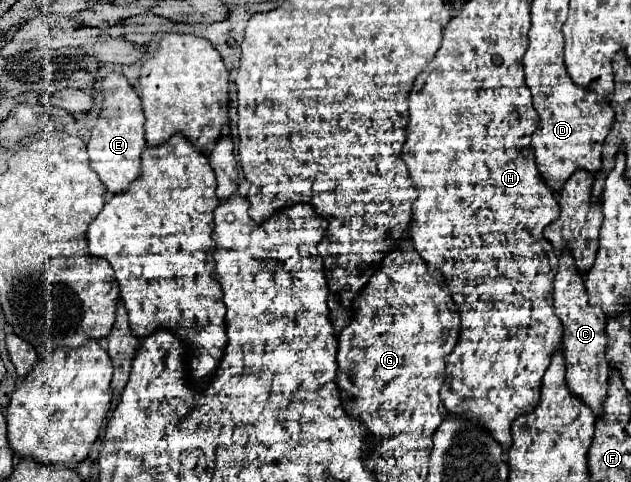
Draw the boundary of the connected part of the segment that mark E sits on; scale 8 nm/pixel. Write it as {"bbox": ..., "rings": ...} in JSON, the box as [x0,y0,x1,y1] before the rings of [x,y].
{"bbox":[88,73,146,195],"rings":[[[110,73],[106,79],[98,81],[102,87],[104,109],[98,115],[98,123],[92,129],[92,137],[88,141],[90,167],[98,173],[106,191],[116,195],[120,191],[128,191],[130,183],[140,177],[140,155],[146,145],[144,139],[144,113],[140,105],[140,97],[130,87],[126,77],[118,73]]]}

